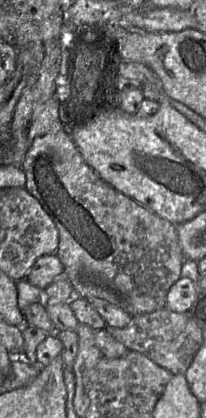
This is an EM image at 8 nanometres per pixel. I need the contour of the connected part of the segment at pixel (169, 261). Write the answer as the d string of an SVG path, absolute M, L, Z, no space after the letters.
M54 94L35 108L28 126L28 150L21 168L26 177L24 188L38 200L58 229L59 245L55 254L64 266L64 274L78 296L106 300L132 317L165 308L168 291L181 278L186 260L177 225L101 179L83 159L70 134L62 128L62 104Z

